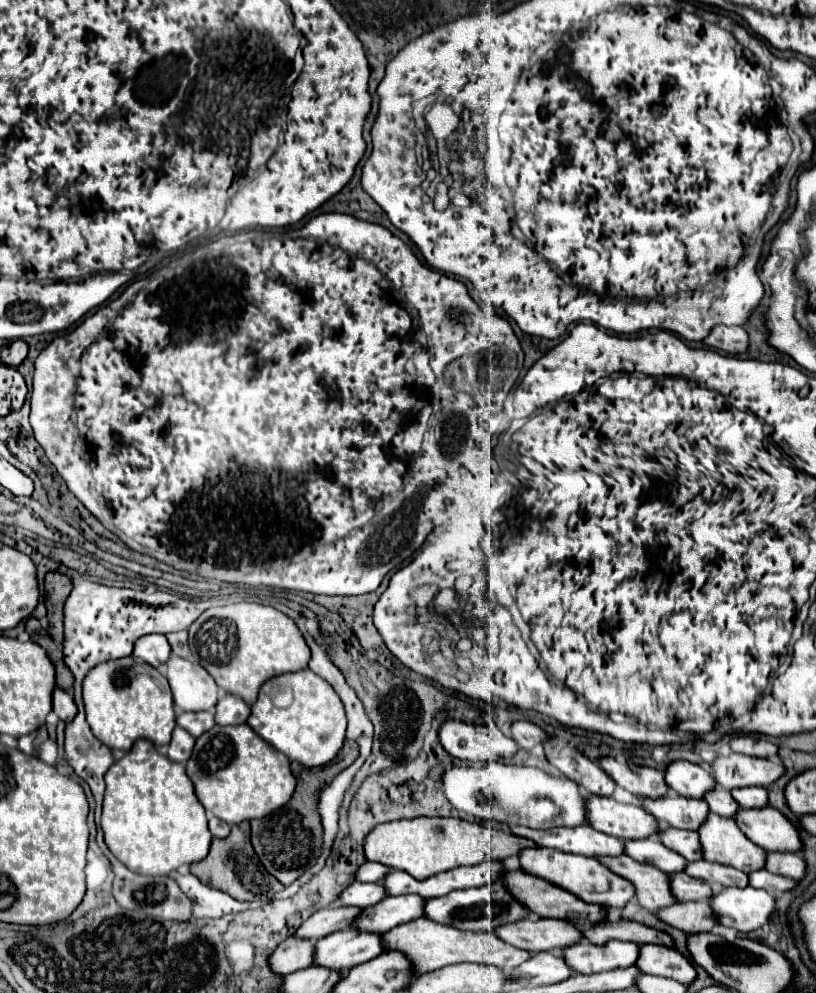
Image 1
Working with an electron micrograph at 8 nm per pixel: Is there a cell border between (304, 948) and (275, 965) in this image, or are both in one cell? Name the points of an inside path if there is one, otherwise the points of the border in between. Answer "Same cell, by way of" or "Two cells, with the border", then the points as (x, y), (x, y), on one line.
Same cell, by way of (289, 956)

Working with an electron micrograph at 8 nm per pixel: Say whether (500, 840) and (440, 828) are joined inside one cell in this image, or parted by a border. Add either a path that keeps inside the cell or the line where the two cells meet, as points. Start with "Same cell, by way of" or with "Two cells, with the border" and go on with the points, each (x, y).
Same cell, by way of (460, 849), (439, 834)

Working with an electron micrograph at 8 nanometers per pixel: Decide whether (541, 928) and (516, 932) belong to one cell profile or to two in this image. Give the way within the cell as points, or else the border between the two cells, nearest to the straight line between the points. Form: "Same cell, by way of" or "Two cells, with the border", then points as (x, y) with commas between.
Same cell, by way of (528, 933)

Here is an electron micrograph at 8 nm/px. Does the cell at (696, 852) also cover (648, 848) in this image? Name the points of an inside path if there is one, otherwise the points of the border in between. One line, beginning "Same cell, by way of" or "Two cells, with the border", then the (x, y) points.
Two cells, with the border (658, 837), (659, 840), (662, 840), (662, 843), (666, 844), (666, 847), (677, 851), (689, 862)

